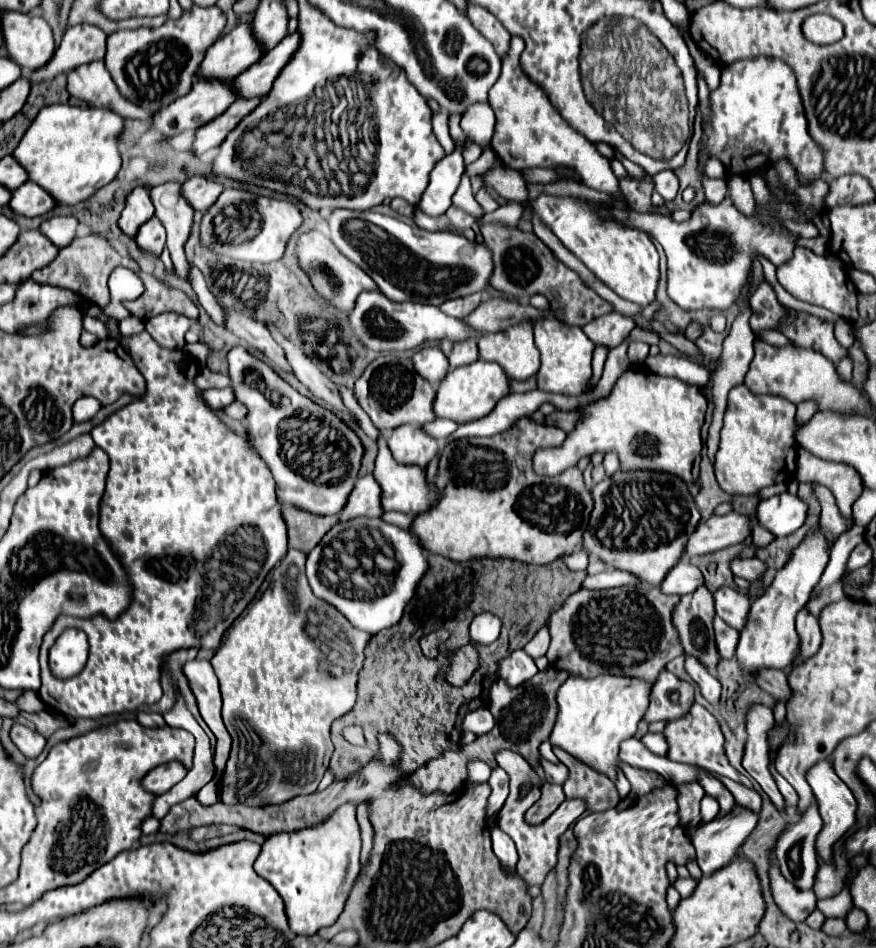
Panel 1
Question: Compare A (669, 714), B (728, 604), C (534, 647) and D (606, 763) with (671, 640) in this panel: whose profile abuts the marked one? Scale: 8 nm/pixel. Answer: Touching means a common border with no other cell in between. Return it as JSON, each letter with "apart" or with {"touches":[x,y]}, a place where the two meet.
{"A":{"touches":[658,675]},"B":"apart","C":{"touches":[550,639]},"D":{"touches":[613,674]}}

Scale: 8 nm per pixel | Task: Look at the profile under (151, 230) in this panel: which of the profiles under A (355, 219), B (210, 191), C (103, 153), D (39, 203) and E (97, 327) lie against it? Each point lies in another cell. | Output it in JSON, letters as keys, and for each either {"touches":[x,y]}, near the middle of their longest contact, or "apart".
{"A":"apart","B":"apart","C":"apart","D":"apart","E":"apart"}

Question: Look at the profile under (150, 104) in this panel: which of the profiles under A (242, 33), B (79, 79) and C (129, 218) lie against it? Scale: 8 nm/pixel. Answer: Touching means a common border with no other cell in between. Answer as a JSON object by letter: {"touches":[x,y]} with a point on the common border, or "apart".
{"A":{"touches":[204,56]},"B":{"touches":[121,93]},"C":"apart"}

